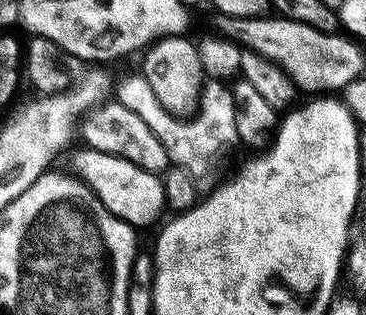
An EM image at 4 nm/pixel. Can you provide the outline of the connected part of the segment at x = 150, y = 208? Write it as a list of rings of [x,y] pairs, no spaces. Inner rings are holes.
[[[90,150],[87,155],[84,181],[115,216],[132,227],[141,228],[152,225],[161,216],[162,210],[167,209],[164,184],[155,171],[145,170],[117,154],[104,154],[101,150]]]

